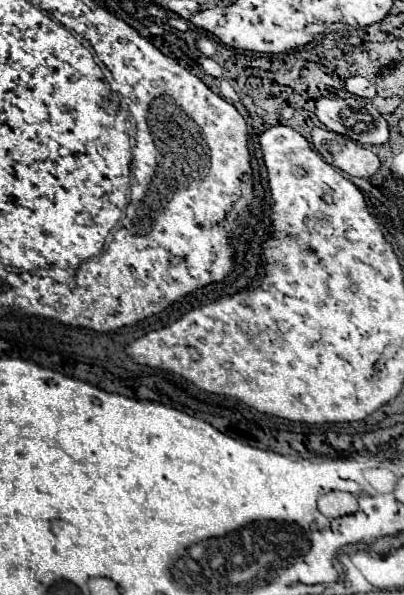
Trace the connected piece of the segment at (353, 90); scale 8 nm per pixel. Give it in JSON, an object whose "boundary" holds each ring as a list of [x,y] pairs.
{"boundary":[[[349,77],[345,81],[345,89],[355,97],[375,97],[375,87],[363,77]]]}

